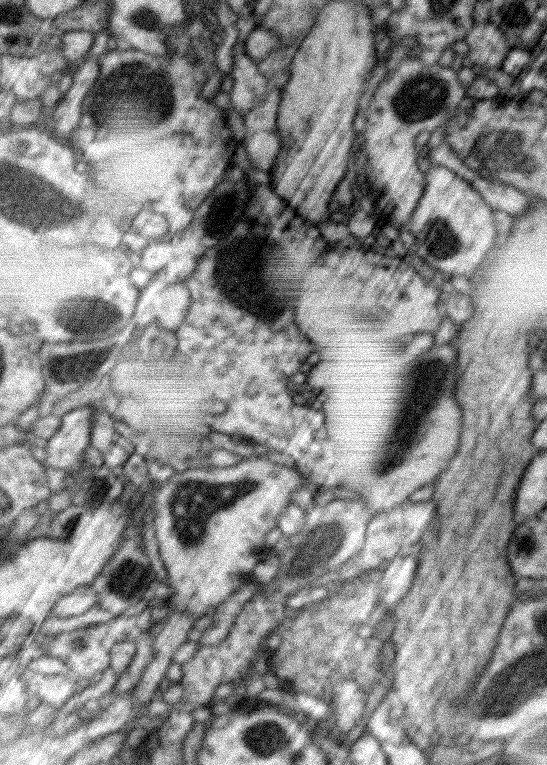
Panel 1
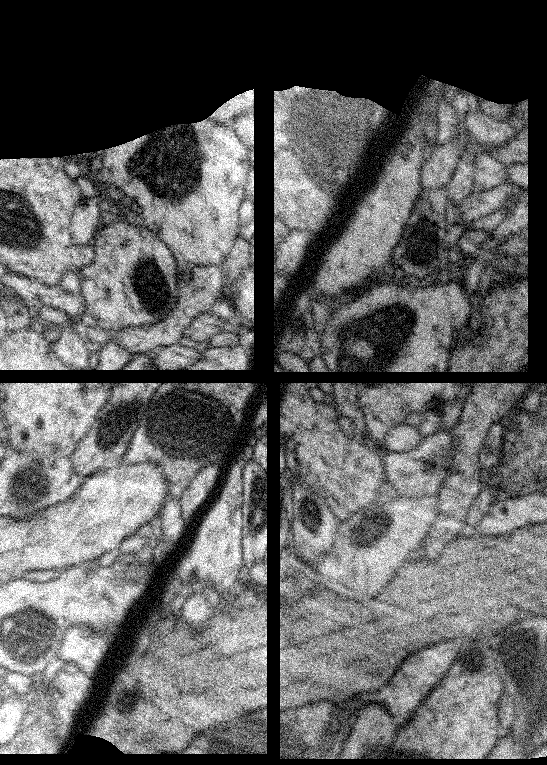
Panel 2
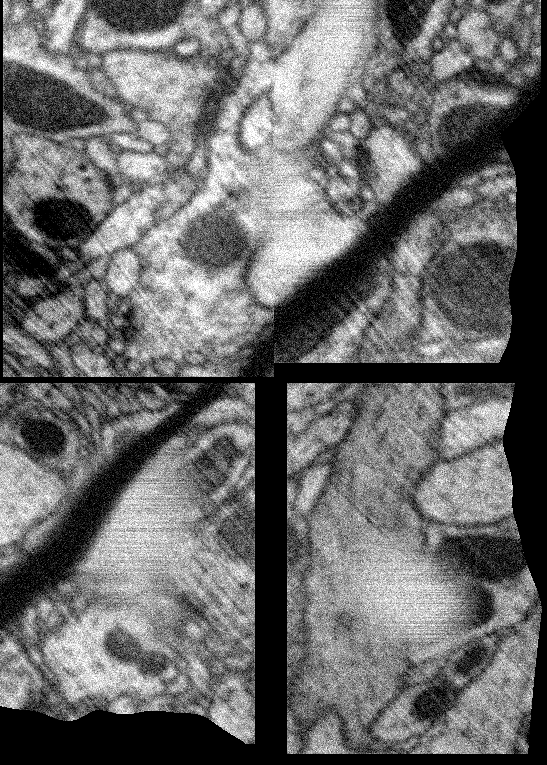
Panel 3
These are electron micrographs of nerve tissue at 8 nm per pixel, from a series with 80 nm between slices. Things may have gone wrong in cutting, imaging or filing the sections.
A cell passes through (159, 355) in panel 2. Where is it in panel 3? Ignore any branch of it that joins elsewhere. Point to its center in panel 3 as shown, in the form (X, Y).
(125, 269)

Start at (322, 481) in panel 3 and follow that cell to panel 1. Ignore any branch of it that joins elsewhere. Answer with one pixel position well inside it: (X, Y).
(399, 574)

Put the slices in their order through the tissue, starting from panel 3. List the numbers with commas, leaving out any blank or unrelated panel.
3, 1, 2

